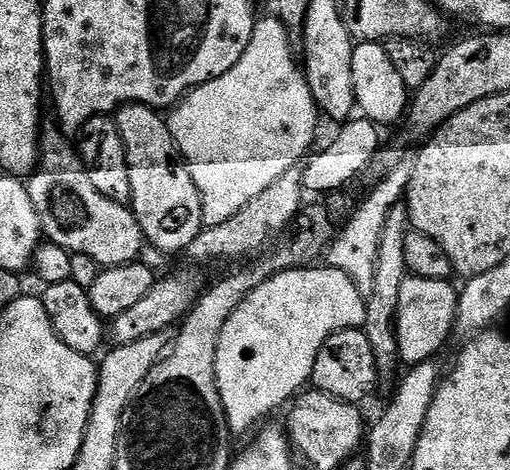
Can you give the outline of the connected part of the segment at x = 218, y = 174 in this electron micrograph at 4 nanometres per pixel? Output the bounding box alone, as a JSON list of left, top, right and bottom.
[168,16,320,226]

